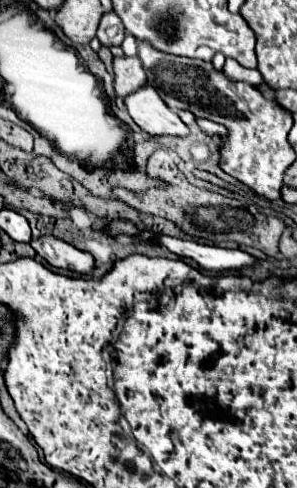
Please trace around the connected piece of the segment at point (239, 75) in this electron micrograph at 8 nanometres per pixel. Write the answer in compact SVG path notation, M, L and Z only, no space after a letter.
M231 59L225 61L223 73L231 81L245 81L245 83L251 83L251 85L263 83L263 77L261 77L261 73L257 73L257 69L253 69L253 71L251 69L245 69L237 61L231 61Z

